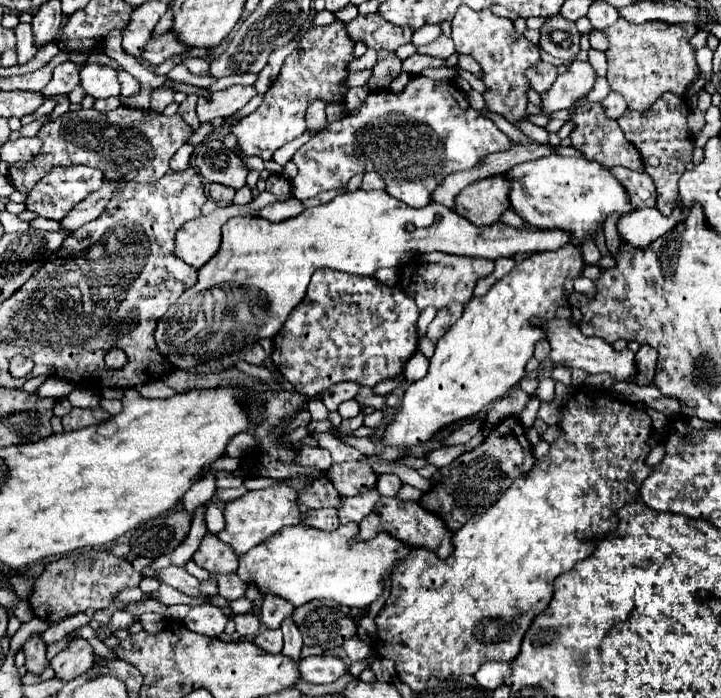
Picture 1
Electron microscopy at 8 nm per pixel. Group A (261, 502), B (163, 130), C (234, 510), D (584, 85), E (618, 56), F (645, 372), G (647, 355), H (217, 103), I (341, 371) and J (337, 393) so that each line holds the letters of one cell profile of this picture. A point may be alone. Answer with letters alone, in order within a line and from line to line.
A C
B
D
E
F G
H
I
J

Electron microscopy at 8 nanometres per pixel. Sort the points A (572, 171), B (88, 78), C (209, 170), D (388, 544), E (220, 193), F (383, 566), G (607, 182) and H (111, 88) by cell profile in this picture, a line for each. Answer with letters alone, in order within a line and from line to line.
A G
B H
C
D F
E

